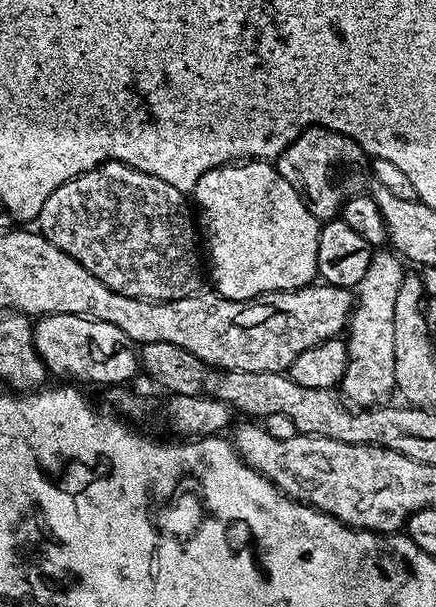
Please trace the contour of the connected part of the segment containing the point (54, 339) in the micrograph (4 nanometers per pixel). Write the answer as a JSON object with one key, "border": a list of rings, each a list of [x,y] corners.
{"border":[[[49,313],[40,316],[33,325],[35,331],[35,349],[39,352],[40,359],[43,360],[43,365],[46,367],[48,374],[59,377],[67,377],[63,379],[70,379],[75,383],[83,383],[79,381],[88,381],[91,385],[103,385],[103,387],[110,386],[126,386],[129,381],[135,377],[135,372],[140,372],[141,366],[139,364],[139,354],[136,346],[129,339],[129,335],[125,335],[125,331],[121,331],[121,327],[113,327],[113,323],[105,323],[104,321],[90,321],[88,317],[78,317],[77,315],[65,315],[64,313]]]}

